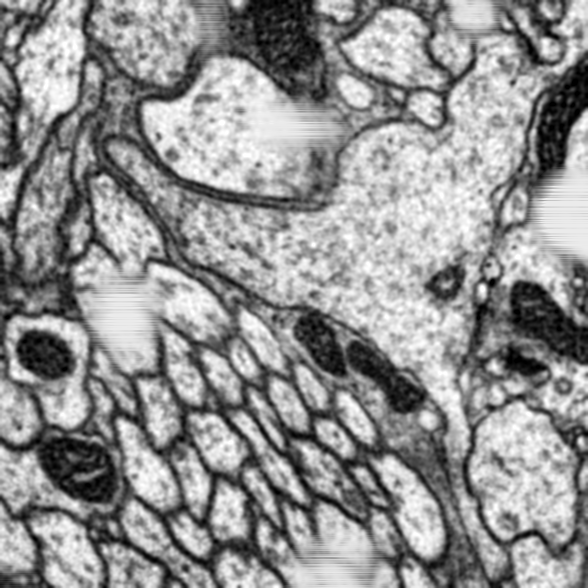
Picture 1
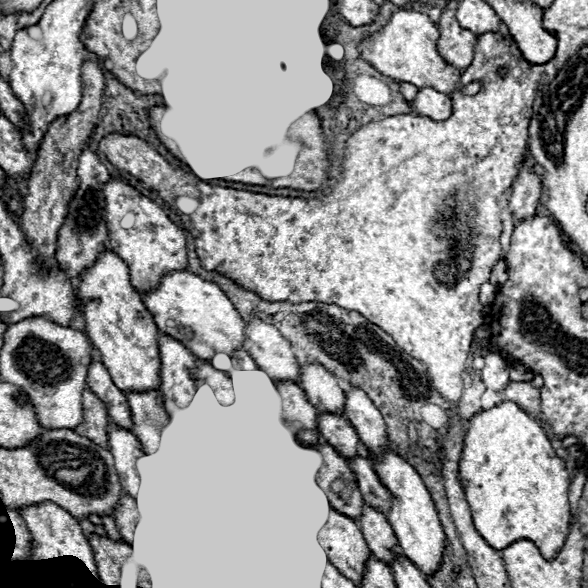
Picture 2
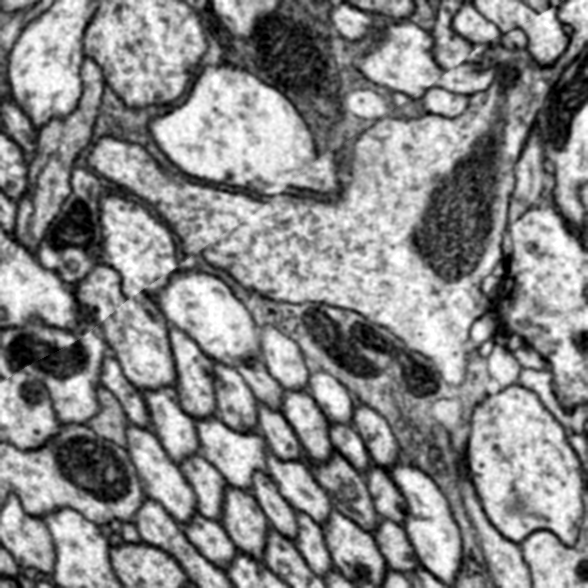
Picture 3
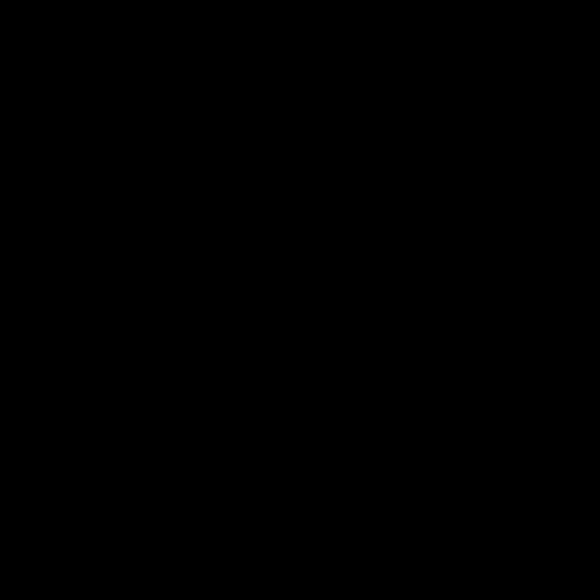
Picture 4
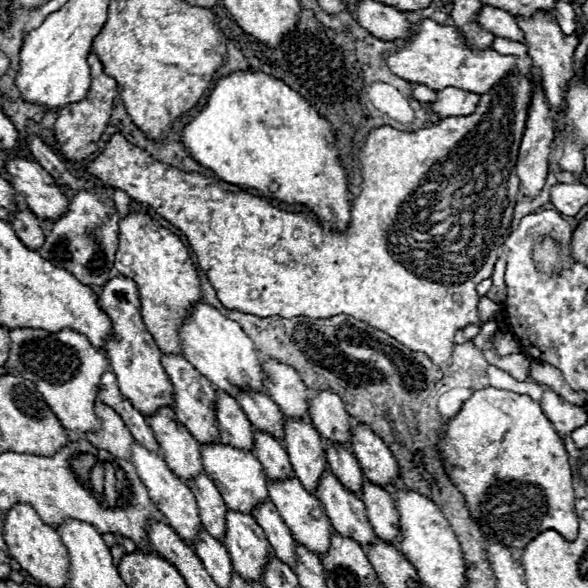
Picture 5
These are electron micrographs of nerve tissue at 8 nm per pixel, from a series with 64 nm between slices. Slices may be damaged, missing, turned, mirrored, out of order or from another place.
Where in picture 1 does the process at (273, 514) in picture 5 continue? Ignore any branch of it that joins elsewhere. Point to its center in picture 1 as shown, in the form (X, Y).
(256, 484)

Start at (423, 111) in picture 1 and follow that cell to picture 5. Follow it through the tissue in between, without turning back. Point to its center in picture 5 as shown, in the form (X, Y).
(452, 103)

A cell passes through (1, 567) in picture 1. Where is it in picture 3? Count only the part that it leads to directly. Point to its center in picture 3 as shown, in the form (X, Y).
(29, 539)

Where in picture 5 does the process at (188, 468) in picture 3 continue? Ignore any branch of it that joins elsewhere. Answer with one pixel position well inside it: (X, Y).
(213, 510)

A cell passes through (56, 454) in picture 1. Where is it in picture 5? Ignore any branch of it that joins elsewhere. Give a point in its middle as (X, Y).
(86, 484)

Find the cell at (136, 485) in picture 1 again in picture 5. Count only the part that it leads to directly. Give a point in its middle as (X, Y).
(171, 497)

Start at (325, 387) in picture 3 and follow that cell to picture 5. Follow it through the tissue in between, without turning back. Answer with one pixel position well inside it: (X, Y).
(330, 419)

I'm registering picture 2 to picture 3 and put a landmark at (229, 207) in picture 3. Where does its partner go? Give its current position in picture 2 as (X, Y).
(243, 205)

